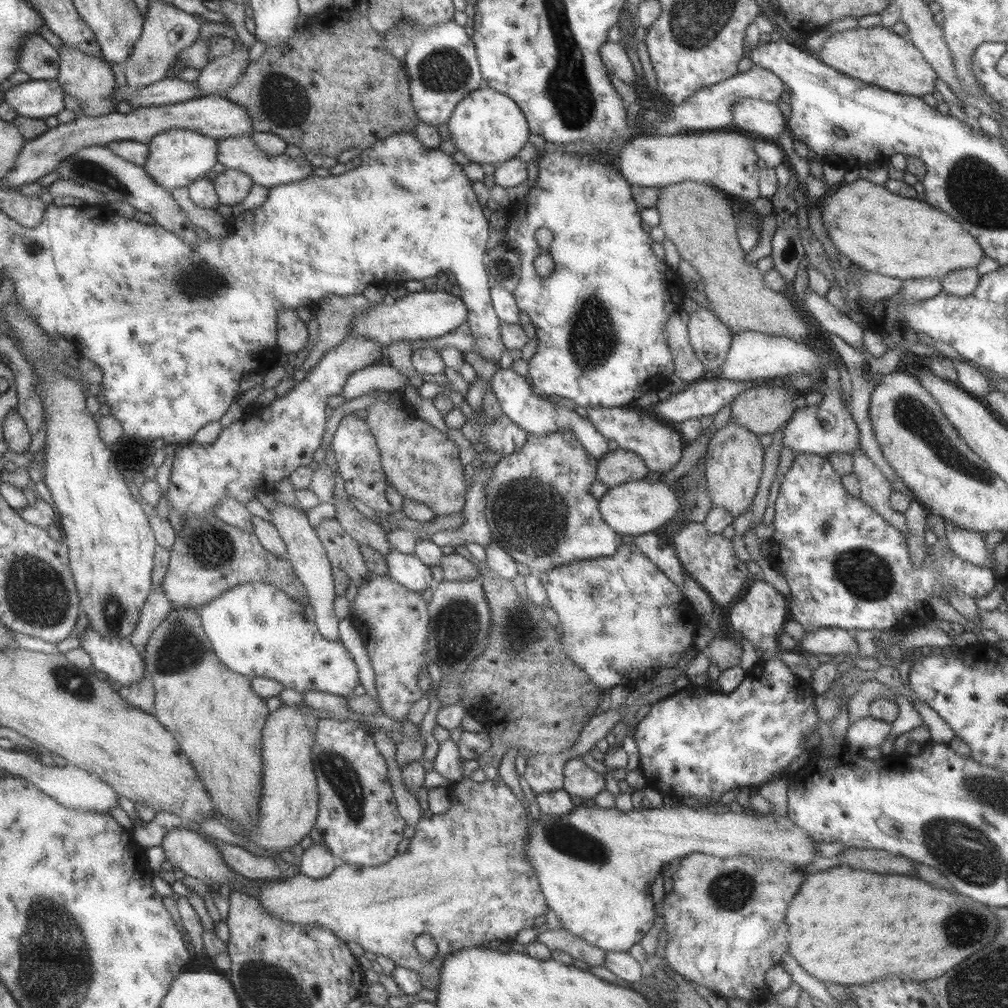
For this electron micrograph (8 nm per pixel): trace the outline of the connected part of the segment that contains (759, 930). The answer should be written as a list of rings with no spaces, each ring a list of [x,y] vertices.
[[[691,852],[679,860],[672,874],[672,889],[662,900],[664,930],[667,933],[665,960],[676,974],[710,988],[726,1000],[741,998],[757,1003],[769,992],[764,976],[787,954],[788,932],[784,923],[785,909],[804,881],[806,871],[779,861],[753,859],[746,854],[718,858],[702,852]]]

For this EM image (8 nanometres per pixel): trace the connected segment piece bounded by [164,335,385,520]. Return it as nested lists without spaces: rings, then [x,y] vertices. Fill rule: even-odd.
[[[350,336],[337,348],[327,351],[320,361],[305,372],[303,380],[268,406],[252,405],[248,418],[224,426],[211,444],[191,440],[182,446],[172,459],[165,502],[184,520],[186,512],[205,516],[214,514],[216,504],[230,496],[245,503],[258,491],[268,491],[299,466],[311,462],[313,452],[321,446],[325,432],[325,406],[329,396],[339,395],[350,372],[383,362],[380,344],[368,338]]]

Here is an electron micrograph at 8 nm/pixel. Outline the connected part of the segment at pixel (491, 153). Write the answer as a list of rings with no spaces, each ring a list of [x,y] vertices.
[[[485,85],[468,92],[457,102],[445,126],[456,152],[463,153],[471,163],[480,166],[496,165],[518,157],[529,136],[525,116],[513,100]]]

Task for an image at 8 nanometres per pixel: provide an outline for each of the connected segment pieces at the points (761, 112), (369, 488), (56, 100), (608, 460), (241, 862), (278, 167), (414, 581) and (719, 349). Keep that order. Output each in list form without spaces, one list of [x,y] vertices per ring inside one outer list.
[[[741,98],[731,106],[732,124],[739,131],[757,134],[768,142],[776,143],[779,133],[788,131],[787,123],[775,101]]]
[[[348,413],[340,418],[338,426],[330,441],[330,447],[334,452],[335,462],[338,466],[338,472],[344,480],[344,490],[347,495],[353,496],[372,510],[379,510],[385,514],[396,515],[391,504],[385,499],[386,476],[382,471],[379,462],[379,451],[377,445],[369,430],[368,424],[359,419],[353,413]]]
[[[33,80],[13,84],[3,93],[3,103],[9,105],[18,116],[45,119],[65,108],[62,88],[55,80]]]
[[[617,448],[615,451],[607,451],[598,459],[595,481],[611,488],[618,484],[642,480],[647,471],[645,463],[638,454]]]
[[[210,837],[205,838],[217,848],[225,864],[245,878],[268,880],[282,875],[277,864],[273,862],[274,858],[258,857],[238,845],[229,845]]]
[[[241,134],[241,136],[229,136],[229,138],[217,139],[217,162],[221,163],[225,169],[239,171],[249,176],[251,183],[265,187],[275,187],[281,184],[291,182],[299,182],[303,178],[311,175],[313,166],[308,162],[308,156],[299,156],[296,158],[289,158],[284,154],[277,156],[267,156],[265,152],[261,152],[251,134]]]
[[[390,550],[384,559],[386,560],[388,575],[397,584],[419,593],[429,588],[429,585],[434,585],[429,567],[415,555]]]
[[[697,307],[689,315],[687,326],[688,341],[701,361],[703,377],[711,377],[725,362],[733,332],[703,307]]]

